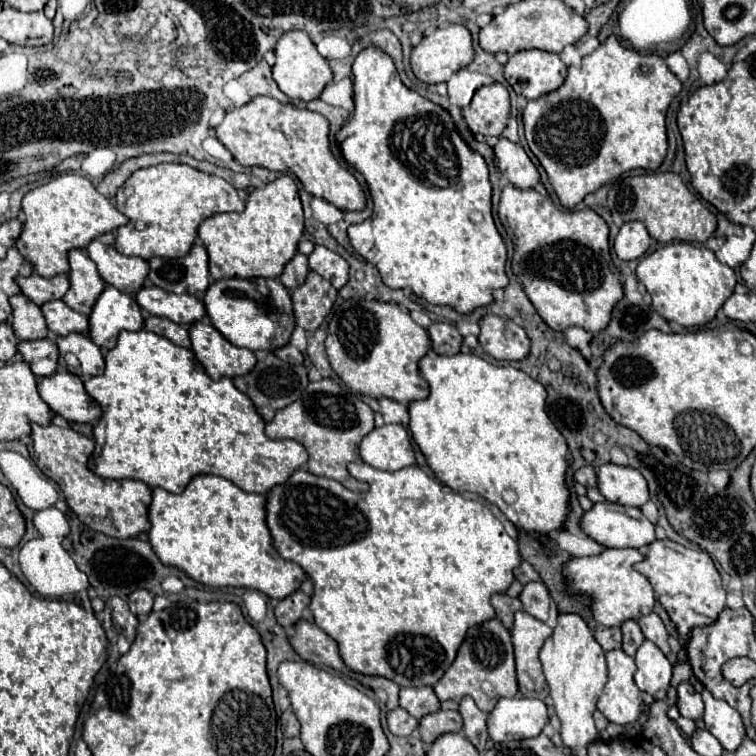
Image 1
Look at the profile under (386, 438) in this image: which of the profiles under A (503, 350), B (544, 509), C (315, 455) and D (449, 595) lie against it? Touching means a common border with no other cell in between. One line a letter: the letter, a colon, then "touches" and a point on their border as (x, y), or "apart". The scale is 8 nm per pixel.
A: apart
B: touches (409, 435)
C: touches (360, 442)
D: touches (385, 470)

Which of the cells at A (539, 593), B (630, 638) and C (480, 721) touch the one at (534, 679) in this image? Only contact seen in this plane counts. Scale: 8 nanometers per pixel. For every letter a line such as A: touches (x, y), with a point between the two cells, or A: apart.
A: touches (532, 616)
B: apart
C: apart

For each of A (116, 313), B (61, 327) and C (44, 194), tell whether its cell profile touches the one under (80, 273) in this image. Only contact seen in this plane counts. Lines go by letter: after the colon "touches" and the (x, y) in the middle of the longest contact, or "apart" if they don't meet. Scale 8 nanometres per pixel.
A: touches (96, 299)
B: touches (72, 309)
C: touches (67, 256)

